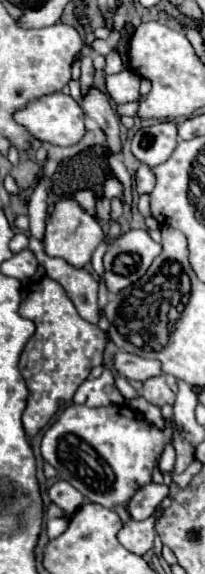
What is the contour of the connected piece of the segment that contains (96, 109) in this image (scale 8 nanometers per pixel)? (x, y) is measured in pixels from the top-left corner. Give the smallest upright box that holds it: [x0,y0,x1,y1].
[80,86,120,152]

